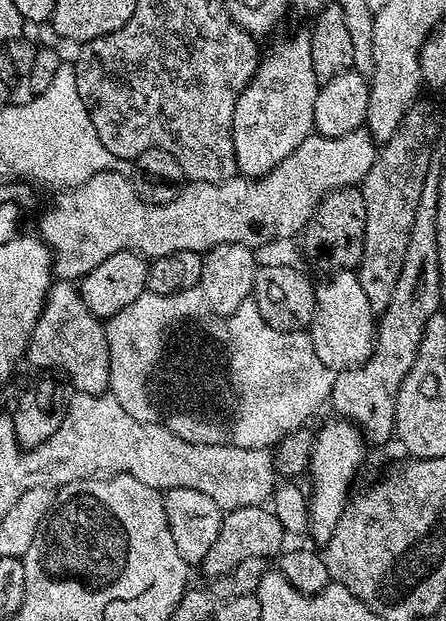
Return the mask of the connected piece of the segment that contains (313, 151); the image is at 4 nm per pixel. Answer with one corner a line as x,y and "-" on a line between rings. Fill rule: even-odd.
362,127
347,135
323,137
311,135
268,173
266,177
235,176
219,183
189,181
175,200
162,205
144,201
135,191
132,180
123,173
100,173
87,183
56,194
53,206
41,217
39,236
53,254
54,278
80,282
82,277
95,271
107,255
119,251
140,253
146,259
171,255
175,251
195,251
202,255
219,244
242,244
254,251
260,251
272,241
285,241
302,232
314,220
317,204
331,191
348,185
360,186
362,179
371,171
371,163
377,158
378,142
374,141
368,128

